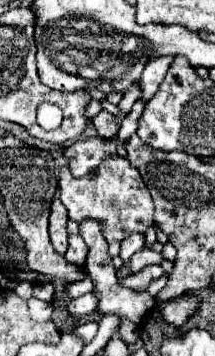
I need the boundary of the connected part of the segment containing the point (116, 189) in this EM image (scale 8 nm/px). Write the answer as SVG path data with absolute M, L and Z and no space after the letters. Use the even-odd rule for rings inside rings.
M109 157L97 169L95 177L87 175L75 179L63 165L59 171L61 201L69 211L69 219L99 219L103 221L103 235L111 241L123 241L129 233L145 233L145 227L153 225L153 199L139 175L139 171L125 157Z

